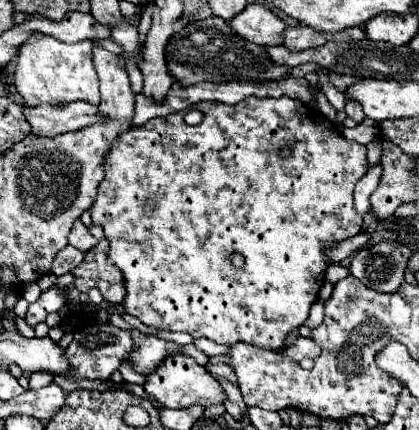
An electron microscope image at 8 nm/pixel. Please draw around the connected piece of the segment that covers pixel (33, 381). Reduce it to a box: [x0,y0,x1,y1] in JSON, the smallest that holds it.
[29,371,53,389]

